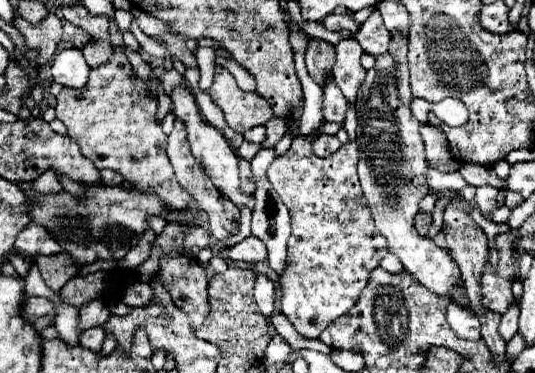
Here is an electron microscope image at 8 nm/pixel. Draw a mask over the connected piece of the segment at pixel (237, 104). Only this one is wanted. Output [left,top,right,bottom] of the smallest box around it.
[208,66,272,134]

